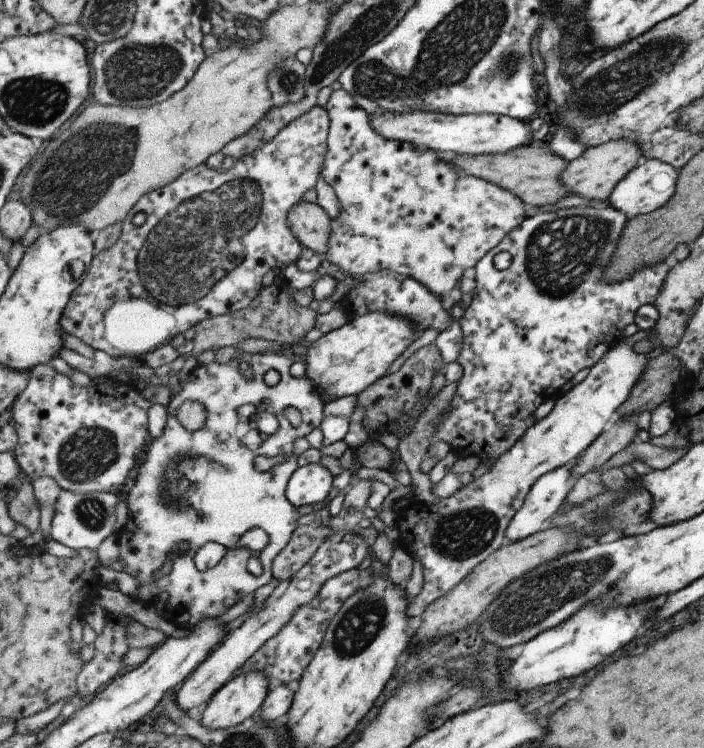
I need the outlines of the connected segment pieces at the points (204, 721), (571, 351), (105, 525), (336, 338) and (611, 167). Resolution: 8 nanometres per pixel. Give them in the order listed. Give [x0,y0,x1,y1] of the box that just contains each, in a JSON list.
[[197,673,271,731],[435,206,669,462],[51,489,121,551],[305,311,421,400],[562,139,643,201]]

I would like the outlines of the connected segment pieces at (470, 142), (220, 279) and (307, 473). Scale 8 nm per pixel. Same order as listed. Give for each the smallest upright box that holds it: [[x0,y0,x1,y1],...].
[[372,111,533,155],[62,105,330,357],[287,464,334,508]]

